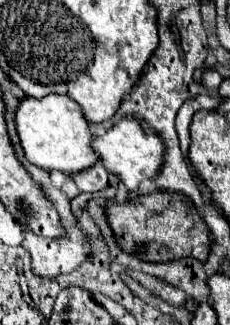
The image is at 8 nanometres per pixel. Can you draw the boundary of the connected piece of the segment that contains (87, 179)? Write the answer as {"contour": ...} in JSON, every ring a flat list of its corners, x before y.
{"contour":[[97,162,93,168,73,176,73,180,75,180,75,184,79,186,81,192,89,192,89,194,105,190,109,186,109,174,107,174,107,170,103,168,101,162]]}

